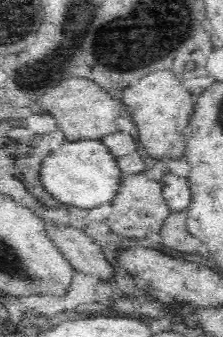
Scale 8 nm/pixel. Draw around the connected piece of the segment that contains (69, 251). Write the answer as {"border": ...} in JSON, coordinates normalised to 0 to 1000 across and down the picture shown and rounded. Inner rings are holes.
{"border":[[[260,665],[260,674],[215,680],[211,697],[350,813],[430,816],[457,837],[502,822],[516,792],[471,769],[444,727],[372,682]]]}

